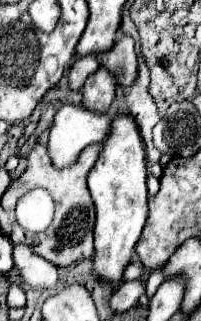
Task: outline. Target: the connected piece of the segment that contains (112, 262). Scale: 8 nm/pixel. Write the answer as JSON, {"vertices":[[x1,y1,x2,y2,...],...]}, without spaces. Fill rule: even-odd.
{"vertices":[[119,112,113,116,109,138,89,172,89,192,97,210,95,224,95,274,113,286,121,284,123,268,135,254,135,244,147,220,147,162,145,144,137,122,131,114]]}

